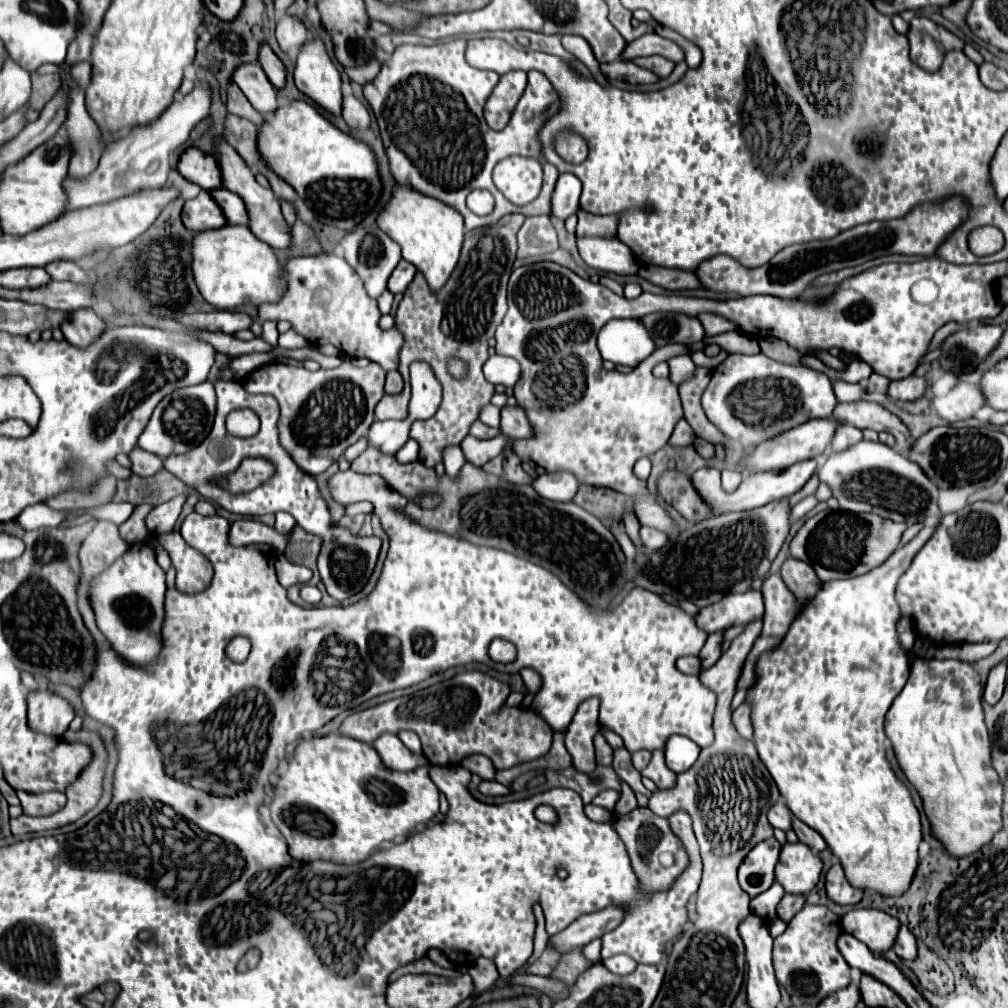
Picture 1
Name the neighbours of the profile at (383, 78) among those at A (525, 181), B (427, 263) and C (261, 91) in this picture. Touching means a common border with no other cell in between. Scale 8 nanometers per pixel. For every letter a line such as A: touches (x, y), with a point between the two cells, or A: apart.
A: touches (498, 188)
B: touches (436, 199)
C: apart

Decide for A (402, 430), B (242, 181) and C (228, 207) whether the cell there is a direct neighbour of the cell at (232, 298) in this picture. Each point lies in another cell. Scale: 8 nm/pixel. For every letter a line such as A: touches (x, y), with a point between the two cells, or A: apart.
A: apart
B: touches (260, 239)
C: touches (236, 224)

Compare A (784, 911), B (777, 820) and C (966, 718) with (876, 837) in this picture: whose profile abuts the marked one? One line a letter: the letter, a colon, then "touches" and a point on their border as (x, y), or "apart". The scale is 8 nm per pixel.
A: apart
B: touches (787, 806)
C: touches (892, 702)

